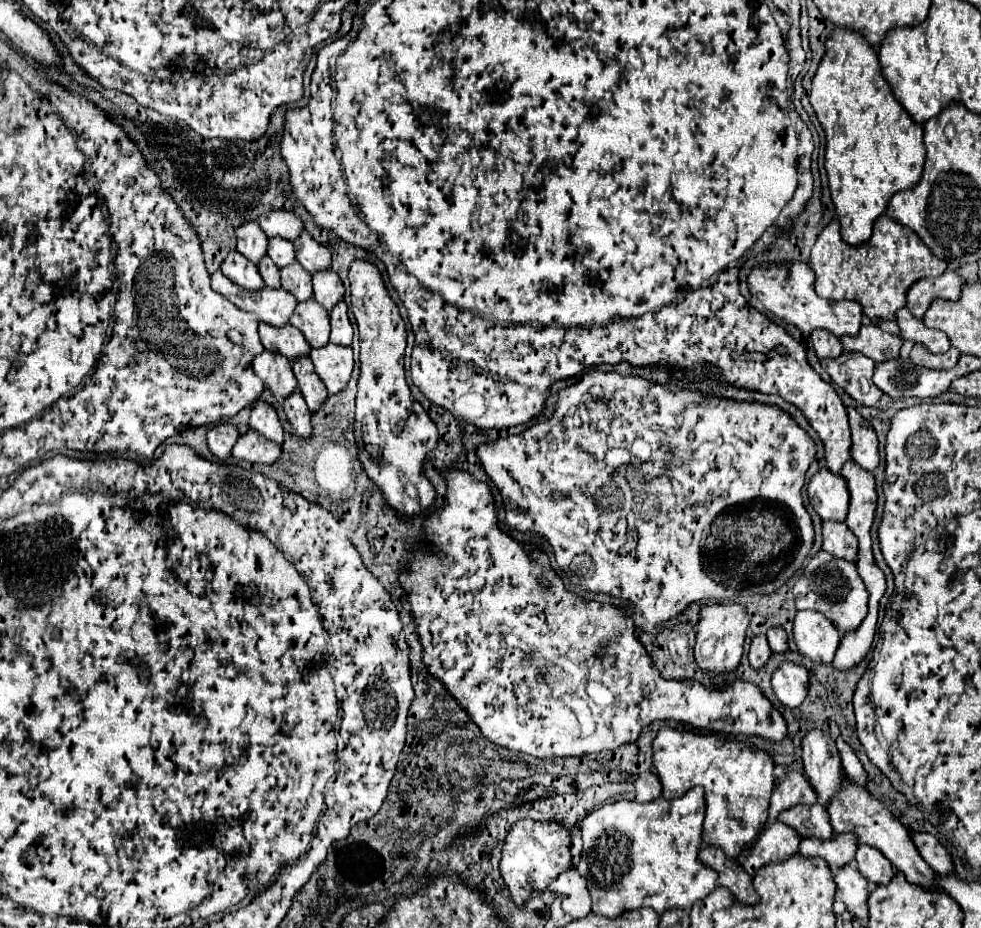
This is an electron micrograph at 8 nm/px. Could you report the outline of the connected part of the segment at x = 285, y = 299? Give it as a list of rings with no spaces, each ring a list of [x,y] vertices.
[[[216,271],[212,275],[212,289],[228,297],[242,311],[256,313],[260,321],[274,327],[288,325],[288,319],[294,313],[294,307],[298,305],[294,295],[284,289],[264,287],[260,291],[246,291],[232,283],[228,277],[224,277],[222,271]]]

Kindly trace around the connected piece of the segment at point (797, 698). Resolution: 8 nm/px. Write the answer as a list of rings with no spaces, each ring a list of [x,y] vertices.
[[[782,663],[772,675],[772,687],[778,701],[786,707],[800,707],[808,695],[808,671],[796,663]]]

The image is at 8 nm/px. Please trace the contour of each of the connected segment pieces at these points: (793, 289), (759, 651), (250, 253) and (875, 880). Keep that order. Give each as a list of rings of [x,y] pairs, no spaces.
[[[788,263],[784,267],[770,267],[770,269],[752,269],[752,273],[748,275],[748,285],[750,285],[750,293],[754,293],[758,297],[758,301],[770,311],[774,313],[778,319],[798,327],[802,331],[804,337],[808,337],[814,329],[826,329],[836,337],[842,335],[858,335],[860,327],[862,327],[862,305],[842,299],[842,301],[830,301],[830,299],[822,299],[816,295],[814,291],[814,275],[808,263]]]
[[[758,635],[758,637],[754,637],[752,639],[752,645],[750,645],[750,665],[754,667],[754,669],[760,669],[760,667],[764,667],[766,665],[766,661],[770,659],[770,655],[772,655],[772,651],[770,651],[770,647],[768,647],[768,639],[766,639],[766,635]]]
[[[246,221],[238,227],[236,231],[238,237],[238,251],[250,259],[252,263],[262,261],[262,257],[266,257],[266,249],[268,249],[268,239],[266,235],[262,235],[262,229],[258,227],[256,221]]]
[[[864,843],[856,851],[856,863],[858,863],[858,871],[872,885],[886,885],[894,877],[894,869],[892,869],[890,861],[884,855],[880,855],[878,849],[866,847]]]

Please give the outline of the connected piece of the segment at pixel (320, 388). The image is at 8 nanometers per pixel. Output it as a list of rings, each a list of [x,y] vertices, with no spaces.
[[[296,359],[292,363],[292,369],[294,369],[294,375],[298,379],[298,389],[302,391],[310,411],[316,411],[318,407],[322,407],[322,401],[326,401],[328,397],[328,391],[324,387],[324,383],[318,379],[310,359]]]

